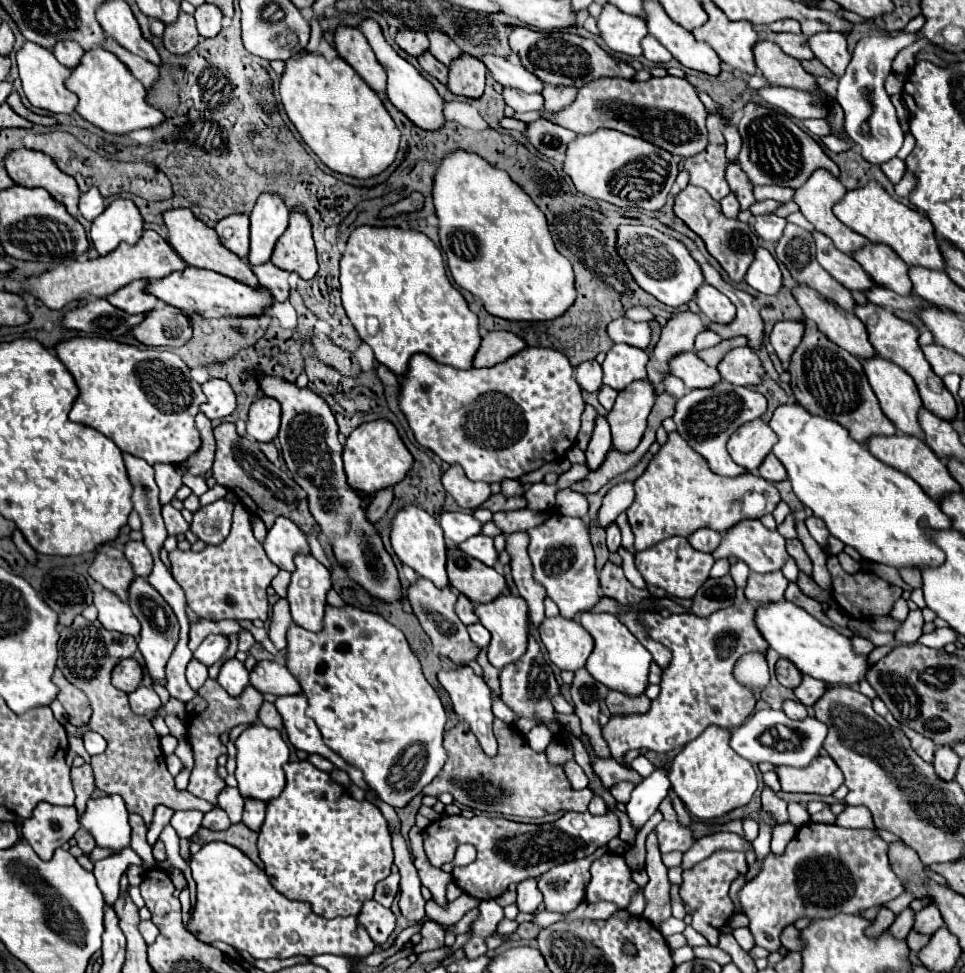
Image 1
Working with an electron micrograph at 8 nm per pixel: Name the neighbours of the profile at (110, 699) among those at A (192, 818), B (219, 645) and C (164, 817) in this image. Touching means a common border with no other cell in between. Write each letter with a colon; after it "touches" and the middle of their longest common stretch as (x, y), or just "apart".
A: touches (191, 809)
B: apart
C: touches (154, 809)

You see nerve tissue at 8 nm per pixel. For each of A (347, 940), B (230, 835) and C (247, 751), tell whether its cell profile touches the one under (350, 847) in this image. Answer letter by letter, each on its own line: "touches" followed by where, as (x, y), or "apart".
A: touches (302, 900)
B: touches (258, 851)
C: touches (284, 783)

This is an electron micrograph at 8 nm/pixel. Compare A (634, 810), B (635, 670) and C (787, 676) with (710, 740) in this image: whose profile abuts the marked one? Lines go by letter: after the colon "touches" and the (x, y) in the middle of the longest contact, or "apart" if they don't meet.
A: touches (669, 777)
B: apart
C: apart

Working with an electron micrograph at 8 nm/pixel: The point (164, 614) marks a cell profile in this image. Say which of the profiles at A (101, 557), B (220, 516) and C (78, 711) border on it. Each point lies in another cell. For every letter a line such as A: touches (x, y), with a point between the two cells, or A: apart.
A: touches (129, 587)
B: apart
C: apart

